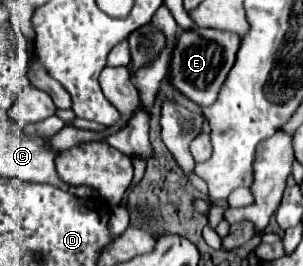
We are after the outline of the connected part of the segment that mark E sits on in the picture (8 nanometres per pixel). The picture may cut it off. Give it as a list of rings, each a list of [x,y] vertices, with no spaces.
[[[194,28],[182,32],[178,46],[172,56],[172,84],[200,106],[210,106],[220,92],[230,68],[234,66],[236,52],[240,48],[240,36],[214,30],[214,28]]]

